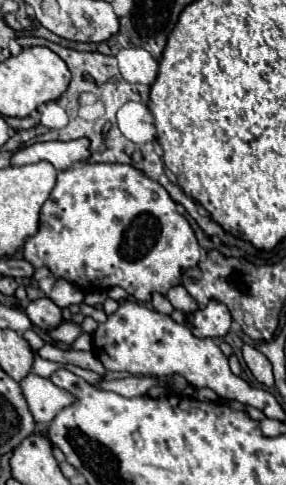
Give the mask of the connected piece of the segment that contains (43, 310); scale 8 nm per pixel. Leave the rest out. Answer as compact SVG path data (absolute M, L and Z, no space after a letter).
M39 298L39 300L29 302L25 312L31 318L31 322L43 330L55 330L57 326L63 324L61 308L55 302L51 302L49 298Z

